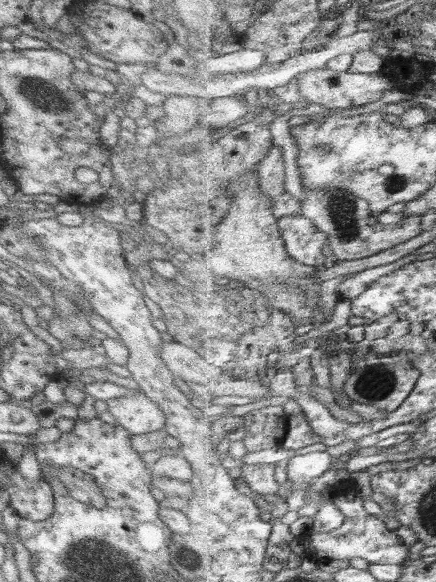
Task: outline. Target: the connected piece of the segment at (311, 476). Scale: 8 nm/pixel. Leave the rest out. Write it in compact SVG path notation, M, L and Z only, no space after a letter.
M326 451L313 452L293 456L285 467L285 471L292 483L307 483L321 477L325 471L331 469L331 464L336 462Z

